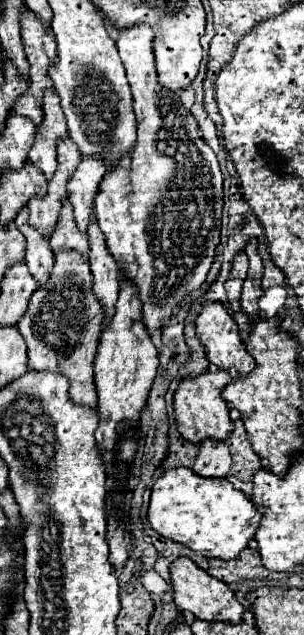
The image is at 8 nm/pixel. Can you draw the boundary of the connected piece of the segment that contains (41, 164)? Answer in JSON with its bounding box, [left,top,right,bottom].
[29,87,67,179]

